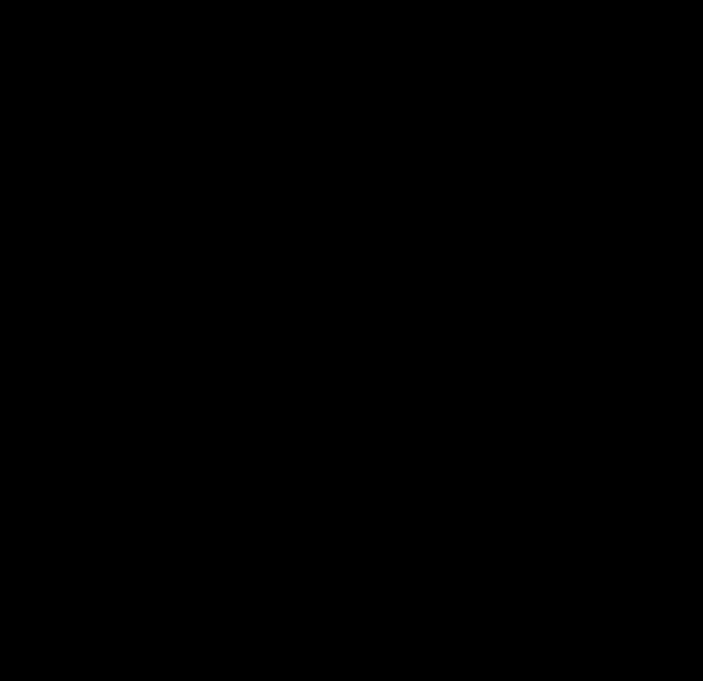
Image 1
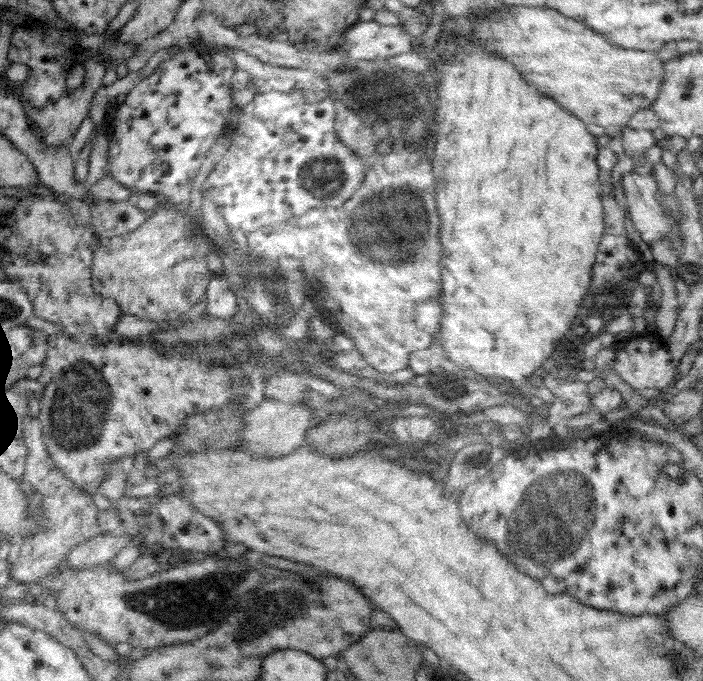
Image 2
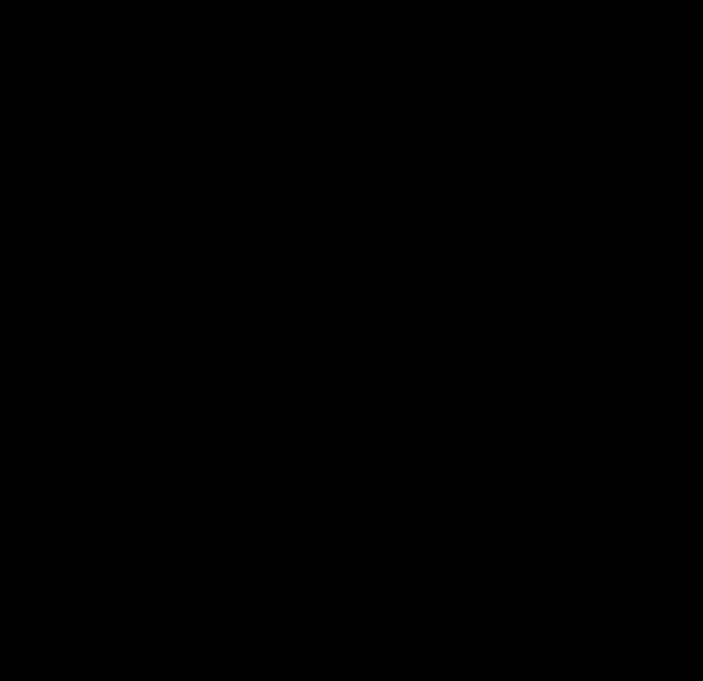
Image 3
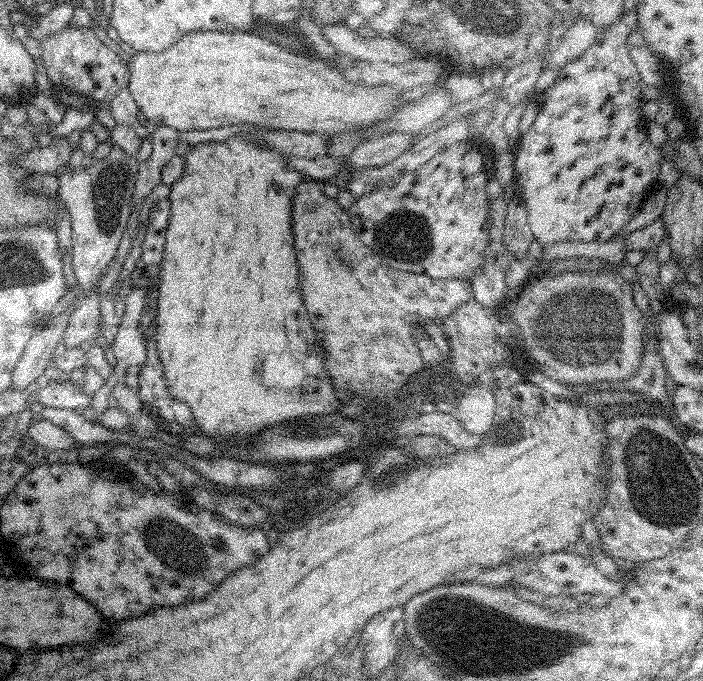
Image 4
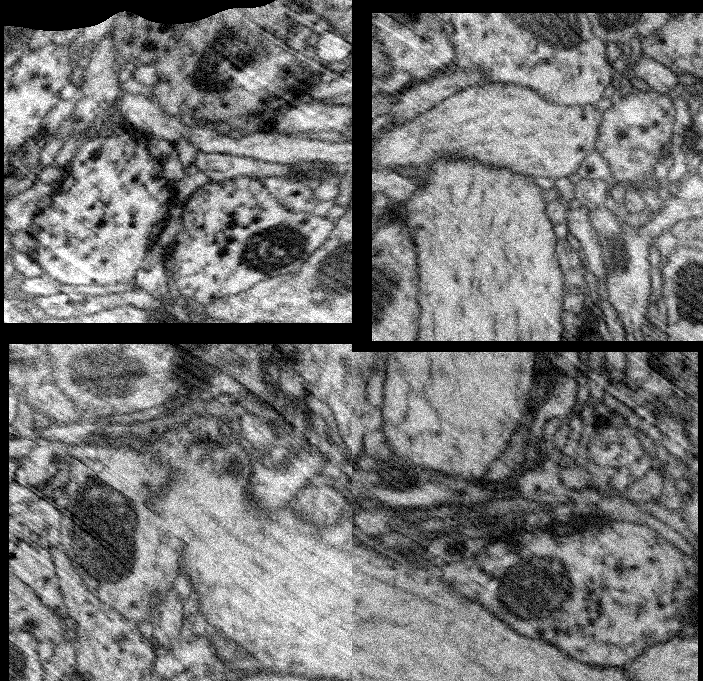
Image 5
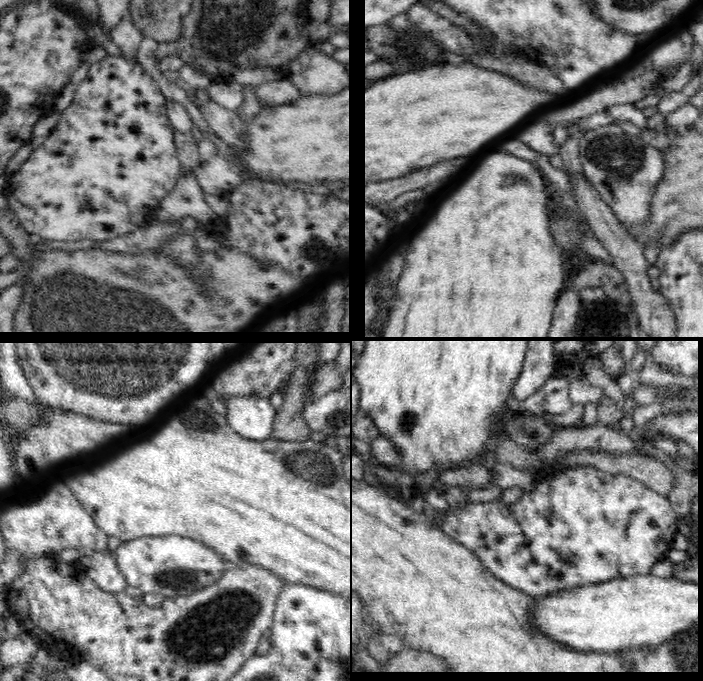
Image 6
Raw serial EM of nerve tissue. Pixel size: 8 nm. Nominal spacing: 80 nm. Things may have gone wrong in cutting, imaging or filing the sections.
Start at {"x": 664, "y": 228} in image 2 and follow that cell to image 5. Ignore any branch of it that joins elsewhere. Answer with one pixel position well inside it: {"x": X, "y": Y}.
{"x": 579, "y": 223}

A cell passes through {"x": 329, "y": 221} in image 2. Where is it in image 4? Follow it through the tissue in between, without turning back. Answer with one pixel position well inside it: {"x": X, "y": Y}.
{"x": 355, "y": 299}

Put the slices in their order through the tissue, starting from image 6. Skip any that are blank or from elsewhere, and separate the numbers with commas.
6, 4, 5, 2

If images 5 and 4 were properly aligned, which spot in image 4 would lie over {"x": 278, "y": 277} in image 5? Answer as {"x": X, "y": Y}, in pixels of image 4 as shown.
{"x": 405, "y": 270}

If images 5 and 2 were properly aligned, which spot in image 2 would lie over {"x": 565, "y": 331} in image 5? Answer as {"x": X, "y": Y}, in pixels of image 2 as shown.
{"x": 601, "y": 272}

